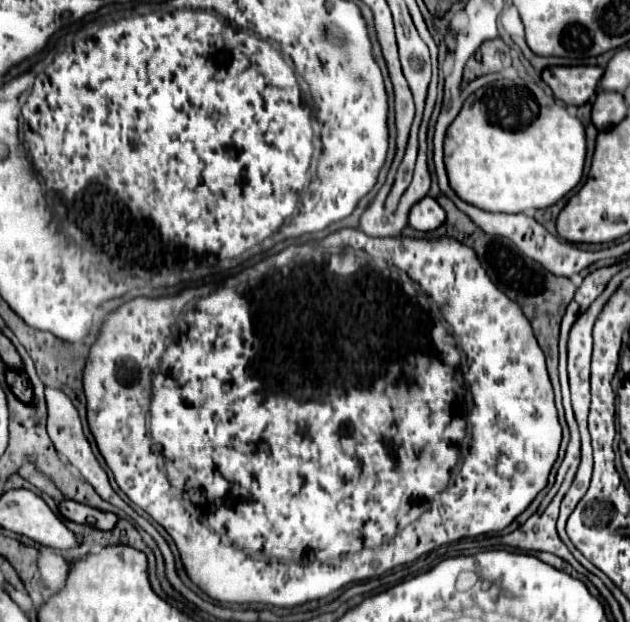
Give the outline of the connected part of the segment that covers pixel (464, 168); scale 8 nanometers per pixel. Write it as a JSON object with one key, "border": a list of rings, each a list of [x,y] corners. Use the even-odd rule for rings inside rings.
{"border":[[[515,77],[497,79],[477,89],[473,97],[465,101],[461,113],[447,129],[443,161],[449,185],[457,197],[479,209],[521,213],[525,209],[545,209],[567,195],[581,181],[585,153],[585,129],[581,121],[547,97],[537,83]]]}

